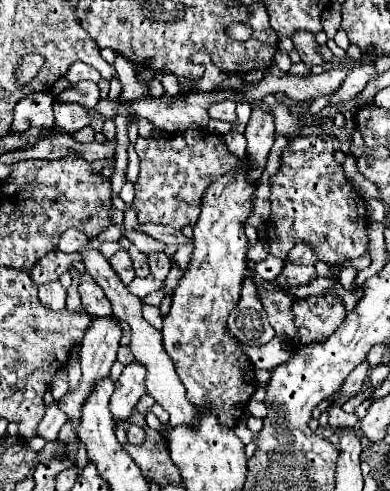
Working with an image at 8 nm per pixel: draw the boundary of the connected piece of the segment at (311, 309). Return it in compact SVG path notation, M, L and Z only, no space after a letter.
M323 293L317 297L299 299L293 303L295 325L301 335L301 343L325 341L345 319L347 309L335 293Z

